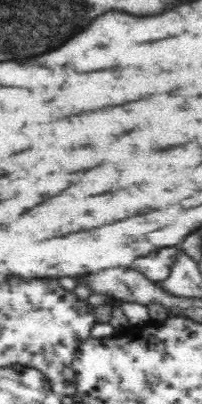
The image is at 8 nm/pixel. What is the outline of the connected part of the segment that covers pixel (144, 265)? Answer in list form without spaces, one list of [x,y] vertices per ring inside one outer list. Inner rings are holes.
[[[179,247],[157,249],[157,251],[153,251],[153,253],[137,259],[133,263],[133,269],[141,271],[151,281],[161,281],[161,279],[165,279],[171,273],[171,265],[175,263],[175,259],[177,259],[179,253],[181,253]]]

